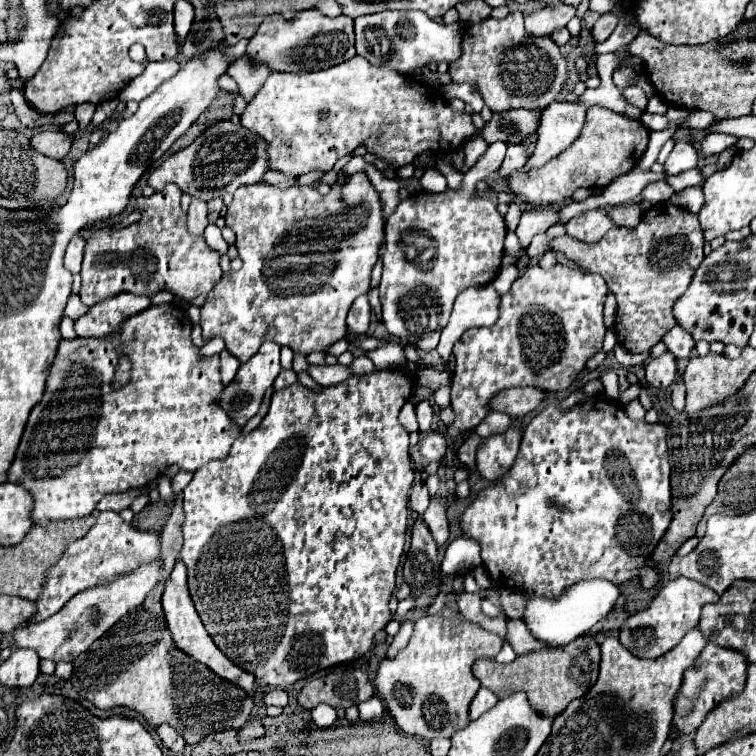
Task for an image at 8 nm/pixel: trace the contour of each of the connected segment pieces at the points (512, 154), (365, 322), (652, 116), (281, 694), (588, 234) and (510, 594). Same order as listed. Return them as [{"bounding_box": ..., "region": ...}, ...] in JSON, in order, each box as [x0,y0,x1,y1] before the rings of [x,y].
[{"bounding_box":[500,145,528,177],"region":[[[508,145],[508,153],[506,153],[506,159],[500,167],[500,177],[506,177],[518,169],[522,169],[528,161],[528,147],[526,145]]]},{"bounding_box":[348,295,372,333],"region":[[[360,295],[356,297],[356,301],[350,307],[348,313],[348,329],[354,333],[366,333],[368,325],[370,325],[370,315],[372,315],[372,307],[368,301],[368,295]]]},{"bounding_box":[640,111,670,131],"region":[[[644,111],[642,113],[642,119],[640,119],[650,131],[664,131],[670,127],[670,119],[666,115],[656,115],[656,113],[648,113]]]},{"bounding_box":[264,689,288,707],"region":[[[270,689],[264,695],[264,705],[276,705],[276,707],[286,707],[288,703],[288,693],[284,689]]]},{"bounding_box":[566,209,614,243],"region":[[[594,209],[588,213],[582,213],[566,223],[566,233],[574,239],[586,241],[586,243],[596,243],[600,241],[608,229],[612,229],[614,223],[608,219],[604,209]]]},{"bounding_box":[500,591,526,619],"region":[[[502,591],[500,593],[500,599],[502,599],[502,607],[506,611],[508,617],[516,617],[516,619],[522,619],[522,613],[524,613],[524,603],[526,603],[526,593],[522,591]]]}]

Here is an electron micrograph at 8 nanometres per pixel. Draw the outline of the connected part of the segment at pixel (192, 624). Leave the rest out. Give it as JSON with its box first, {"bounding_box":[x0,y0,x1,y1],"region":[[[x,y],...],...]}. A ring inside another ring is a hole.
{"bounding_box":[162,559,254,693],"region":[[[178,559],[176,565],[174,565],[174,571],[170,575],[170,579],[166,581],[166,587],[164,587],[164,595],[162,595],[162,609],[164,609],[164,615],[166,615],[166,623],[168,623],[168,629],[172,631],[172,637],[178,645],[178,649],[182,649],[184,653],[188,653],[190,657],[194,657],[196,661],[204,663],[208,669],[212,669],[214,673],[218,673],[222,679],[228,679],[236,685],[240,685],[246,693],[252,693],[254,689],[254,675],[242,671],[240,667],[236,667],[212,641],[212,637],[208,635],[208,631],[204,629],[196,609],[194,609],[194,603],[190,599],[190,591],[188,591],[188,573],[186,573],[186,565]]]}

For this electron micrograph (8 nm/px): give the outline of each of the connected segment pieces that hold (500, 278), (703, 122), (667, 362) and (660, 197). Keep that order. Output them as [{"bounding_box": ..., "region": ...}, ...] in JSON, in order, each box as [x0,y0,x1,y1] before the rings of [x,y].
[{"bounding_box":[492,263,518,295],"region":[[[512,263],[512,265],[506,265],[506,267],[500,267],[500,271],[498,271],[496,279],[492,281],[494,289],[498,291],[498,295],[504,295],[504,293],[508,293],[516,277],[518,277],[518,269],[516,269],[516,263]]]},{"bounding_box":[678,111,716,129],"region":[[[690,111],[690,115],[678,125],[678,129],[704,129],[710,123],[714,123],[716,119],[710,113],[704,111]]]},{"bounding_box":[646,351,676,389],"region":[[[670,351],[662,353],[660,357],[652,359],[646,365],[646,381],[652,387],[666,389],[674,383],[674,377],[676,377],[676,357]]]},{"bounding_box":[642,181,674,205],"region":[[[666,181],[648,183],[648,185],[642,189],[642,199],[648,201],[648,203],[652,203],[652,205],[664,203],[664,201],[668,201],[672,195],[674,195],[674,189],[672,189]]]}]

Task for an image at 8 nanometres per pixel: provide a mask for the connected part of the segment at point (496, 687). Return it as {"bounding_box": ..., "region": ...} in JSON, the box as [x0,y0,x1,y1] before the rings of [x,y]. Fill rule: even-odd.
{"bounding_box":[472,635,600,715],"region":[[[580,635],[576,641],[556,649],[540,649],[518,655],[512,663],[498,663],[494,659],[478,659],[472,673],[480,683],[496,693],[498,699],[512,695],[514,691],[526,691],[532,707],[546,715],[558,715],[572,701],[590,691],[598,679],[600,667],[600,647],[592,635]]]}

